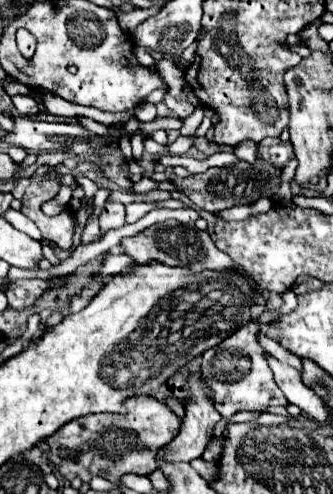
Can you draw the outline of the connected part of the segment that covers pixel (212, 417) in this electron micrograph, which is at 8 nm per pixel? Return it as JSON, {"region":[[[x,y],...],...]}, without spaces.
{"region":[[[189,375],[189,377],[187,377],[187,383],[189,383],[189,389],[191,389],[191,395],[187,397],[187,411],[185,411],[183,431],[179,431],[179,435],[177,435],[171,443],[167,443],[167,445],[163,445],[163,447],[159,449],[159,453],[157,453],[157,457],[155,457],[157,467],[159,467],[161,463],[179,463],[179,461],[191,463],[193,459],[201,457],[205,445],[207,445],[207,443],[211,441],[211,437],[213,437],[215,423],[221,419],[221,415],[217,413],[217,409],[215,409],[213,403],[211,403],[211,395],[209,395],[207,387],[203,387],[199,375]]]}

